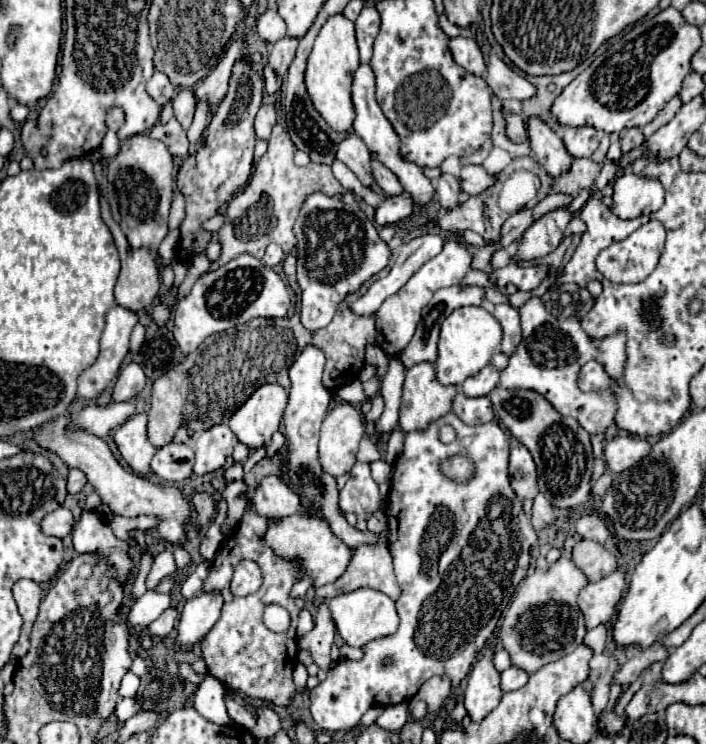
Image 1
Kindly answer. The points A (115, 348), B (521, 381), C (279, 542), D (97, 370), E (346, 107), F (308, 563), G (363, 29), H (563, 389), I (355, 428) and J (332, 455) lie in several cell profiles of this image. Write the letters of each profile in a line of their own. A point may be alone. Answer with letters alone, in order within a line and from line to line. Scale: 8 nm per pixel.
A D
B H
C F
E
G
I J

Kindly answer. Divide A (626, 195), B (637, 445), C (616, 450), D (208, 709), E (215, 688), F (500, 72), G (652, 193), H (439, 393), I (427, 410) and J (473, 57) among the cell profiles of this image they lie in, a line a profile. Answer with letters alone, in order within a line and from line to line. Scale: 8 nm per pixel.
A G
B C
D E
F
H I
J

